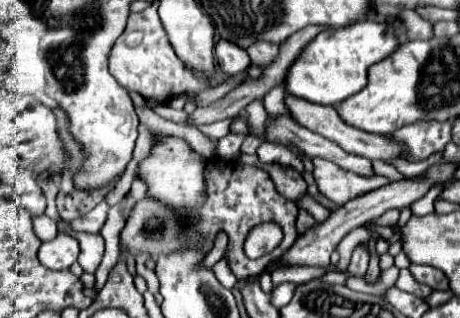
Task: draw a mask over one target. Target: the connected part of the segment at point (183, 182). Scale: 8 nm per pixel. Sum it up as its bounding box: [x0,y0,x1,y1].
[138,137,204,213]

